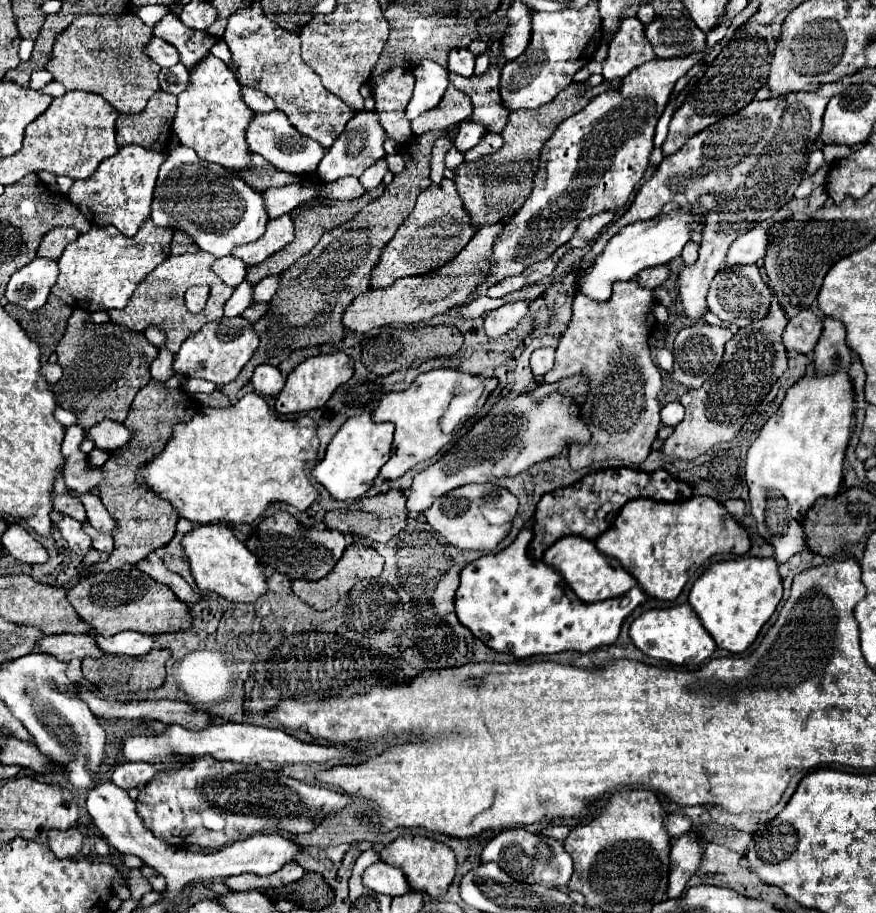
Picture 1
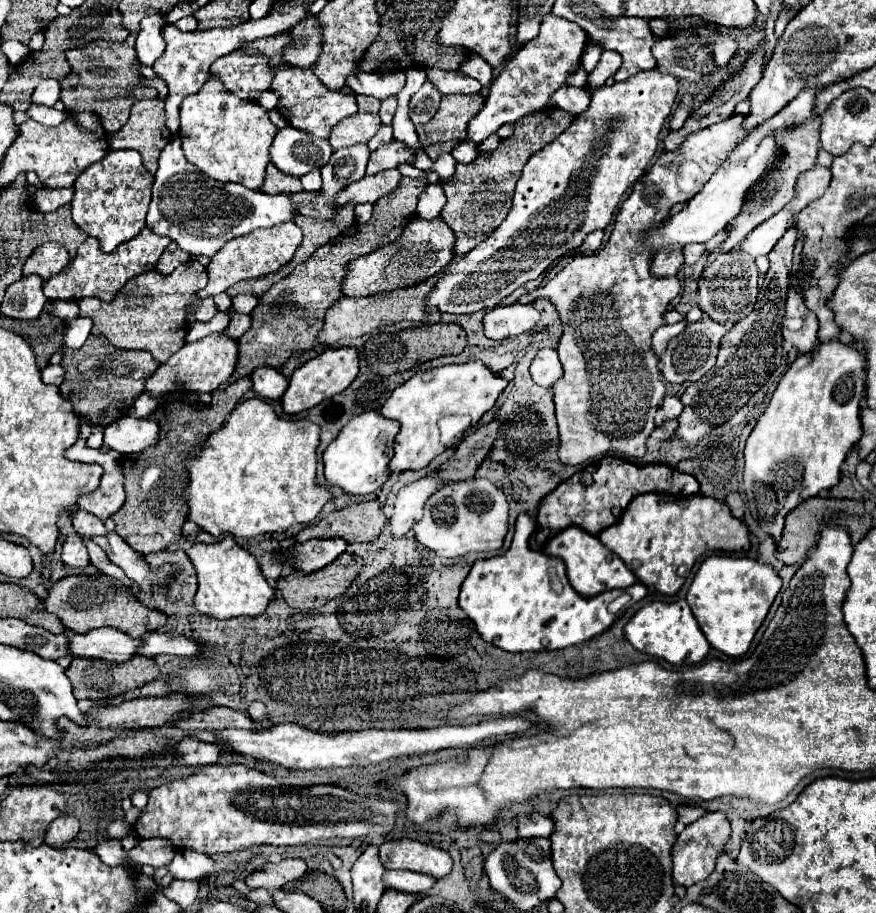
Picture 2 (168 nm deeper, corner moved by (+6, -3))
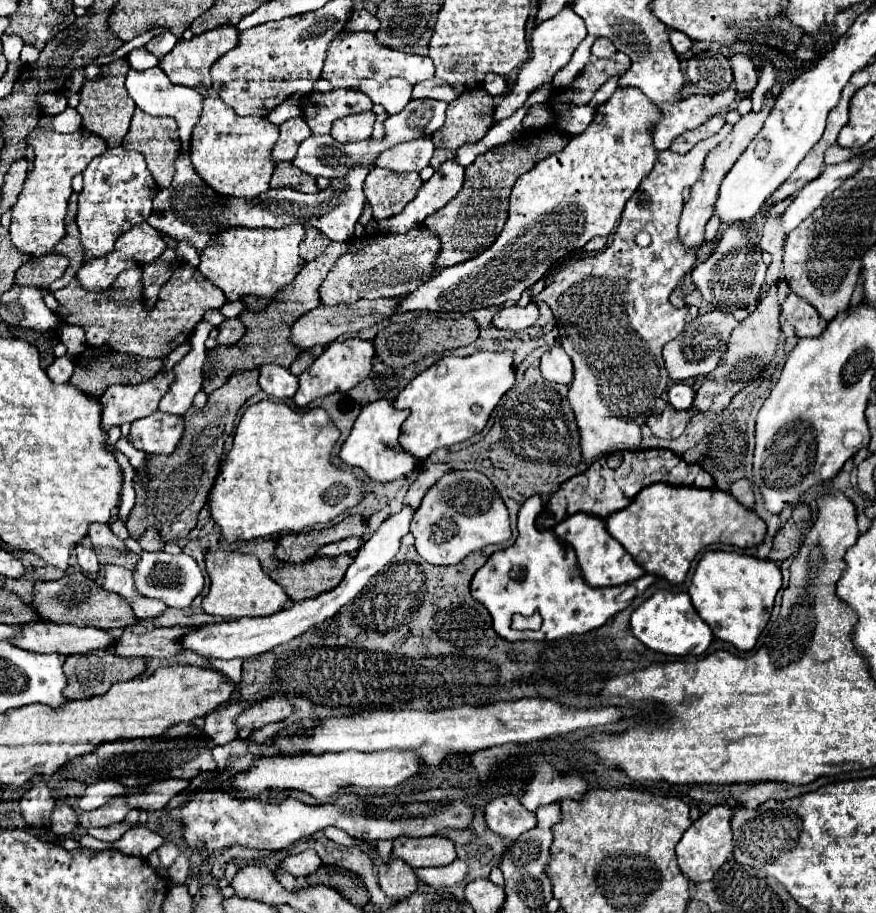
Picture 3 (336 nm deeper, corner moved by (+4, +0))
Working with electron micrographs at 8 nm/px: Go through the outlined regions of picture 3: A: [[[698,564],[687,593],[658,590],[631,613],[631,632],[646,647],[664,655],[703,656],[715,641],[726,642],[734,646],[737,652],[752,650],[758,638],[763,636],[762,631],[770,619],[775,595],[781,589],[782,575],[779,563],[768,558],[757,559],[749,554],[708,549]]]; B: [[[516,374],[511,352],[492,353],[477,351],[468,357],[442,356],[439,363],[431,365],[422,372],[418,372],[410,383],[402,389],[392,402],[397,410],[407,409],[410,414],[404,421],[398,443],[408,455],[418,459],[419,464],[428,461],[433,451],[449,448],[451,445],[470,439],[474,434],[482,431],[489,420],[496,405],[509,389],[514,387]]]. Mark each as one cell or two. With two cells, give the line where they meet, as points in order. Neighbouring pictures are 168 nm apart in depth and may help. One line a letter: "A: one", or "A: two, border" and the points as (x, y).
A: two, border (688, 592), (692, 607), (708, 626), (715, 640)
B: one

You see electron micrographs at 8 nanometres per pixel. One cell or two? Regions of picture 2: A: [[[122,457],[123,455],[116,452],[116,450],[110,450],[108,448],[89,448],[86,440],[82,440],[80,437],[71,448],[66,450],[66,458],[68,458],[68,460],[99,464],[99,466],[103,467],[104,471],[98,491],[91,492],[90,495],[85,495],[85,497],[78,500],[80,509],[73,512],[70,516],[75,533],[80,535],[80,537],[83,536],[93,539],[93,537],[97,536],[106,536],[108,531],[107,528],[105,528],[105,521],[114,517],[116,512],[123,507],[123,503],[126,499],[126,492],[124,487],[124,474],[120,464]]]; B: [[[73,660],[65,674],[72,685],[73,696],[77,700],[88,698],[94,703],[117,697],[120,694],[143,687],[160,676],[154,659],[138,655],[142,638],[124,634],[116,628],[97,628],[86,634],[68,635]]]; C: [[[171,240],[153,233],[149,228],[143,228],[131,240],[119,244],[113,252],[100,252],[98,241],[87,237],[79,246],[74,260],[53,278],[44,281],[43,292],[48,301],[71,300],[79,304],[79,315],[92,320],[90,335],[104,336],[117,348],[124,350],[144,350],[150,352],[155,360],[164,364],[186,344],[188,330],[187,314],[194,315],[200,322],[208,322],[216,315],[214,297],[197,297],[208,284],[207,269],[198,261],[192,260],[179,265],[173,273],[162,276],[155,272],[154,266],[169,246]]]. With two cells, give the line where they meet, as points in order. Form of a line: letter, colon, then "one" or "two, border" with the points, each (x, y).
A: two, border (80, 509), (82, 508), (96, 515), (104, 522)
B: two, border (137, 655), (134, 655), (125, 662), (110, 661), (96, 657), (73, 657)
C: two, border (154, 269), (143, 271), (129, 279), (110, 300), (94, 296), (79, 297), (75, 300)

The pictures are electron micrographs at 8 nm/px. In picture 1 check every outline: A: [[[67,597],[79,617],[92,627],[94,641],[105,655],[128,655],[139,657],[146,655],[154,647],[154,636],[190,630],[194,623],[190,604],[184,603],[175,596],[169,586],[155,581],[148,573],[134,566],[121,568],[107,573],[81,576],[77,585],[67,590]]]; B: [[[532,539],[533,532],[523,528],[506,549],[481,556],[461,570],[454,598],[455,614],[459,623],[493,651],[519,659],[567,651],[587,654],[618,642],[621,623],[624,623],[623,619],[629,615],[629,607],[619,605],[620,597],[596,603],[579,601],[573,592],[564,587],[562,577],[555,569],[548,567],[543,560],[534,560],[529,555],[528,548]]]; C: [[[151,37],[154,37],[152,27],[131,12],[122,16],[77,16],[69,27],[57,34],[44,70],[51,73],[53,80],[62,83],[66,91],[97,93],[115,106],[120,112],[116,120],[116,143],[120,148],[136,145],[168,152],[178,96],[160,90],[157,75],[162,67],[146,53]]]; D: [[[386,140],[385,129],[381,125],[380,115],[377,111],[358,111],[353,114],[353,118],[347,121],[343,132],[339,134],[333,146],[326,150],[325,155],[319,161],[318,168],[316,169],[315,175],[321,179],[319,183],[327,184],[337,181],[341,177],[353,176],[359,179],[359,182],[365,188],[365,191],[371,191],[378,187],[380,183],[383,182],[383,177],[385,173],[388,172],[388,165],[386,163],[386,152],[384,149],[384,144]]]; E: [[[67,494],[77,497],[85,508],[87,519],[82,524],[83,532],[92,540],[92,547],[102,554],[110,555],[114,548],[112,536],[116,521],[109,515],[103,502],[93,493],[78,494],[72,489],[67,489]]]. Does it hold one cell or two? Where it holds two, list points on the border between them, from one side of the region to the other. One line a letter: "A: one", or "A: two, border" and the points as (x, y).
A: two, border (94, 633), (109, 636), (123, 630), (137, 630), (143, 634), (153, 636)
B: one
C: two, border (159, 90), (157, 89), (147, 99), (145, 106), (140, 112), (120, 114)
D: two, border (384, 158), (374, 162), (358, 178)
E: two, border (85, 520), (99, 531), (111, 534)

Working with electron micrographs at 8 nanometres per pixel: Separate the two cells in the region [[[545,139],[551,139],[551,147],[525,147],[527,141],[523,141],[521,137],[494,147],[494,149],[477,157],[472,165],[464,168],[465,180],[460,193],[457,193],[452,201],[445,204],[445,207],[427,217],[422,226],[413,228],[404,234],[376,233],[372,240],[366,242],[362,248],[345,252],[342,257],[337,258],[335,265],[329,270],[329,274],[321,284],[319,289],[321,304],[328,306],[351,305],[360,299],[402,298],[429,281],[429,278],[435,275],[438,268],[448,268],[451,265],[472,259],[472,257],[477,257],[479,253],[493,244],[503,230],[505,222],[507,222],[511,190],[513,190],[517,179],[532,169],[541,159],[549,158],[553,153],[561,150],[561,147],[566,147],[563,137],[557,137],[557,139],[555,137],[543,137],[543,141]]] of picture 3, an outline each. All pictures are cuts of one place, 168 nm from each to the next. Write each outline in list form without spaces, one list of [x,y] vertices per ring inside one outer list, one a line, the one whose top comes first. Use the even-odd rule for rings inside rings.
[[[519,137],[494,147],[464,168],[465,180],[460,193],[445,204],[445,207],[433,212],[422,224],[431,229],[441,241],[441,254],[438,254],[437,261],[434,262],[437,268],[448,268],[477,257],[493,244],[507,222],[511,190],[517,179],[541,159],[549,158],[561,150],[561,147],[566,147],[563,137],[543,137],[543,141],[545,139],[551,139],[551,147],[525,147],[527,141]]]
[[[425,226],[413,228],[404,234],[376,233],[362,248],[345,252],[337,258],[319,289],[321,304],[351,305],[360,299],[405,297],[435,275],[438,268],[434,262],[438,254],[441,254],[441,241]]]

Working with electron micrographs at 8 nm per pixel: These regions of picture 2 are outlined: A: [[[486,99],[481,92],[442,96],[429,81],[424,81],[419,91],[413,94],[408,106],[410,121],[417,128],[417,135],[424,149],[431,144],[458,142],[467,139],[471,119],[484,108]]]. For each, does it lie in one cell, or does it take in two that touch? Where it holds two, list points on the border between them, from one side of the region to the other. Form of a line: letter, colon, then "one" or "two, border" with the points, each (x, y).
A: two, border (442, 96), (430, 121), (421, 124), (417, 128)

